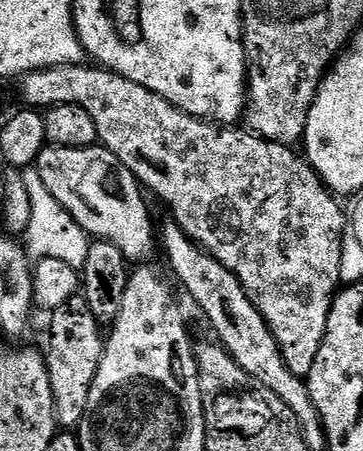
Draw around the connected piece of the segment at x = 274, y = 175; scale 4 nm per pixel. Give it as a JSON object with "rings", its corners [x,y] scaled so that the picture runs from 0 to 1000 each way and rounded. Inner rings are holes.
{"rings":[[[215,142],[209,146],[132,146],[127,155],[85,155],[77,164],[66,166],[55,175],[58,182],[58,208],[69,215],[66,233],[80,239],[132,239],[138,235],[160,235],[163,231],[218,231],[229,239],[240,239],[240,248],[251,248],[251,266],[262,266],[267,277],[267,310],[275,322],[287,324],[292,333],[311,339],[328,357],[342,364],[342,368],[355,375],[358,381],[377,392],[380,404],[388,406],[391,415],[402,424],[424,421],[449,446],[466,455],[466,466],[471,472],[474,490],[490,492],[504,506],[510,519],[526,523],[532,537],[543,539],[554,552],[565,554],[587,570],[592,576],[603,576],[617,590],[623,590],[631,601],[658,621],[658,630],[669,630],[669,639],[680,647],[680,656],[691,665],[691,674],[702,674],[702,683],[725,701],[725,710],[747,727],[747,736],[758,745],[758,754],[769,763],[774,774],[774,787],[780,798],[791,807],[791,816],[802,816],[802,825],[813,825],[813,834],[826,838],[848,840],[851,827],[857,825],[857,807],[868,807],[868,789],[879,789],[879,763],[890,763],[890,745],[901,736],[901,701],[912,692],[912,674],[920,661],[928,659],[928,647],[934,636],[942,632],[939,623],[939,579],[945,576],[945,532],[950,530],[950,494],[956,490],[953,468],[945,457],[937,457],[931,441],[920,435],[917,426],[901,415],[893,404],[884,401],[882,390],[860,375],[851,361],[826,339],[815,341],[810,326],[804,322],[780,315],[738,315],[736,308],[722,306],[719,299],[689,293],[683,286],[667,284],[667,288],[642,288],[653,284],[623,284],[617,277],[573,268],[562,262],[540,262],[526,257],[515,248],[504,248],[493,239],[482,239],[460,222],[449,222],[449,213],[438,213],[427,204],[416,204],[405,195],[394,195],[394,186],[372,186],[372,177],[350,177],[339,169],[328,169],[311,155],[295,155],[287,151],[270,151],[256,142]]]}

